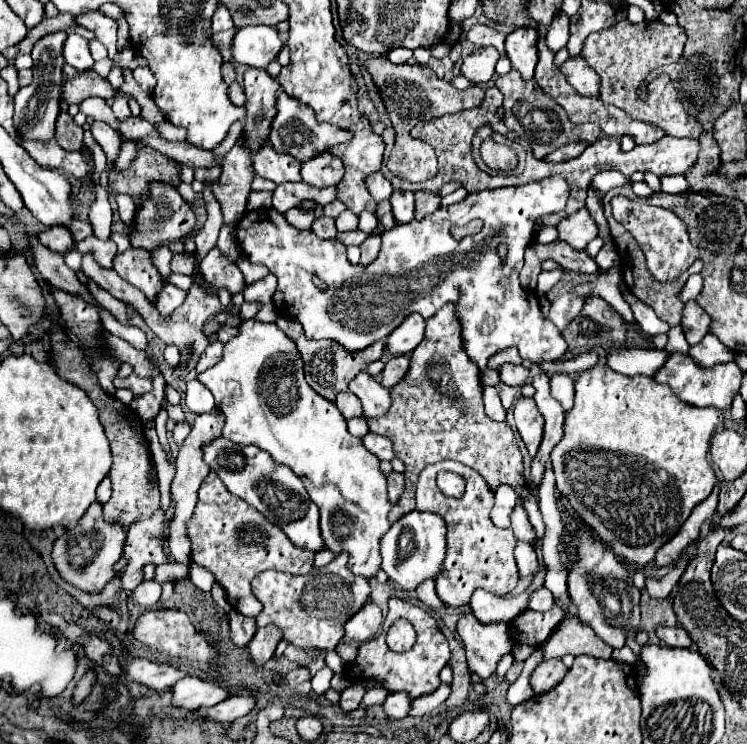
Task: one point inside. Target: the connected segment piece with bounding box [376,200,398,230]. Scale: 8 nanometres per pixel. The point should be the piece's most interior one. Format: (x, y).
(384, 212)

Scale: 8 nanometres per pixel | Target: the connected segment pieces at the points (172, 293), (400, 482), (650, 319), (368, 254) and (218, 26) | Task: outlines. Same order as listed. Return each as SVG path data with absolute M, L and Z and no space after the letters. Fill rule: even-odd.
M166 284L160 292L160 296L156 296L156 308L162 316L170 316L186 298L186 292L176 288L174 284Z
M390 472L388 474L388 498L392 502L396 502L400 498L404 490L404 474L398 474L398 472Z
M624 292L624 298L626 298L626 302L632 306L634 318L636 318L636 322L640 324L642 332L646 332L646 334L666 334L666 332L670 330L670 326L668 326L666 322L662 322L662 320L654 314L654 310L652 310L650 306L642 304L636 296L632 296L630 292Z
M374 234L374 236L368 236L368 240L364 244L360 244L360 250L362 250L362 258L360 258L360 264L370 264L378 252L380 252L380 236Z
M218 6L218 10L216 10L214 16L212 16L212 32L232 30L232 28L234 28L234 22L232 22L232 16L230 16L228 8Z

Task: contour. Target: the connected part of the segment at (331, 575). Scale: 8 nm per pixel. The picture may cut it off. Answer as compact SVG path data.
M340 552L324 568L312 568L302 576L284 572L262 572L252 580L252 590L264 610L256 616L258 626L274 626L282 632L282 640L300 650L334 650L344 636L344 624L370 598L370 584L362 576L348 570L348 556Z

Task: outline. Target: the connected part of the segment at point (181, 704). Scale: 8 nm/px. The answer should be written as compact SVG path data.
M186 676L184 680L178 680L170 688L170 694L172 694L172 706L180 708L182 712L192 712L200 706L214 706L230 696L226 688L204 682L194 676Z

